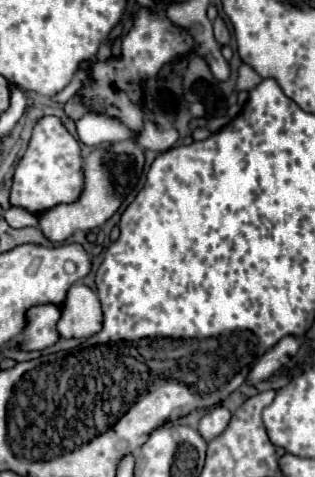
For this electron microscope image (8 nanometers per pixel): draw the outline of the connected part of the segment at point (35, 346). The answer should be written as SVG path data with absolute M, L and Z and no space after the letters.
M47 303L47 305L33 305L25 313L25 329L23 329L23 341L19 349L23 351L41 351L59 341L57 333L57 321L61 317L61 307Z

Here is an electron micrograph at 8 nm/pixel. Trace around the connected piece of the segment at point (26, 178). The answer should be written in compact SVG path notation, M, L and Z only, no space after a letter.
M55 115L41 117L33 127L29 147L19 161L11 187L11 205L25 207L39 215L59 203L73 203L83 189L83 159L79 155L77 139L65 129L63 121Z

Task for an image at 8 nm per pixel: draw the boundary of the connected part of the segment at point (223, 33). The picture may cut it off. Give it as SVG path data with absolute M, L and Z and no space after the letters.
M215 19L213 27L215 27L215 39L217 39L217 43L219 43L219 45L227 45L227 41L229 41L229 31L227 31L223 19Z

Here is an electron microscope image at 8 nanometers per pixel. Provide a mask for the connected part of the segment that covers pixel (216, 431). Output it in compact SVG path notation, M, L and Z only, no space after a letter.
M215 407L199 421L199 433L205 441L211 441L213 437L221 435L231 419L231 413L225 407Z

